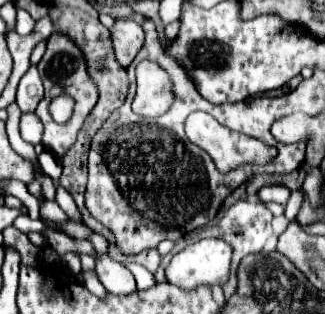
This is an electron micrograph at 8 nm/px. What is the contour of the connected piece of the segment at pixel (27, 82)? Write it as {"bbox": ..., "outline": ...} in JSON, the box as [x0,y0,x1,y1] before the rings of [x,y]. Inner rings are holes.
{"bbox":[16,65,44,113],"outline":[[[30,65],[30,69],[24,73],[18,85],[18,95],[16,103],[22,113],[32,113],[36,111],[36,105],[44,97],[44,86],[36,65]]]}

